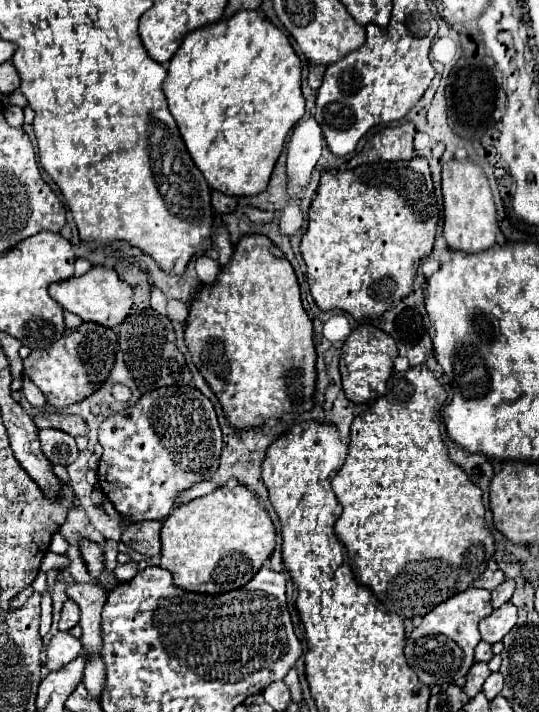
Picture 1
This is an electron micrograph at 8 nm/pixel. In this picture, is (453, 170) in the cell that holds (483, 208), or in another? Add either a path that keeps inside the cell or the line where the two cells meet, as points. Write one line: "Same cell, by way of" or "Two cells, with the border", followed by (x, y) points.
Same cell, by way of (464, 194)

